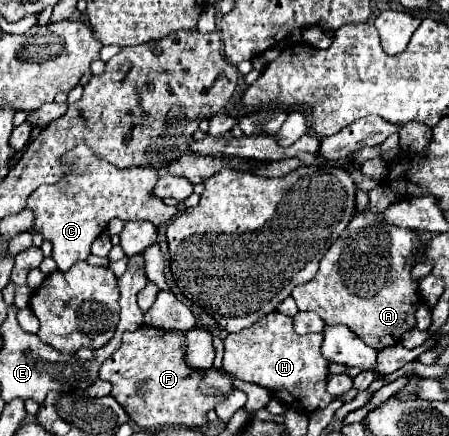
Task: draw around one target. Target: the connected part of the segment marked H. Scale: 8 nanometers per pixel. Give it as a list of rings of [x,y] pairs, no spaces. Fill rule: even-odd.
[[[269,313],[243,333],[231,333],[225,337],[223,369],[231,371],[237,379],[267,387],[279,401],[291,409],[311,413],[333,401],[327,393],[327,361],[321,355],[321,333],[297,335],[291,317],[281,313]]]

